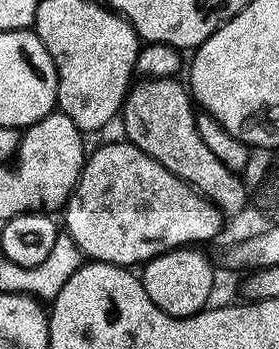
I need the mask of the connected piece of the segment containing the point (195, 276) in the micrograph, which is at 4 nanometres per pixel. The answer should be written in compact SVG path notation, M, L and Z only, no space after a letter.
M198 247L174 248L148 260L141 268L145 294L161 312L170 316L195 316L212 303L211 291L215 288L215 268Z

